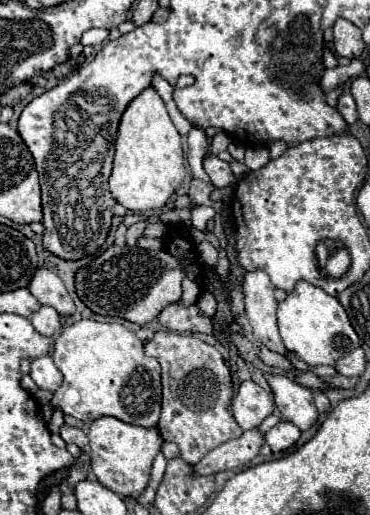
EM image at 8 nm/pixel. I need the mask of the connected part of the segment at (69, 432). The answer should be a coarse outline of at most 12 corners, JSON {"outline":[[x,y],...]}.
{"outline":[[78,427],[60,429],[60,437],[66,443],[78,445],[88,445],[86,433]]}

